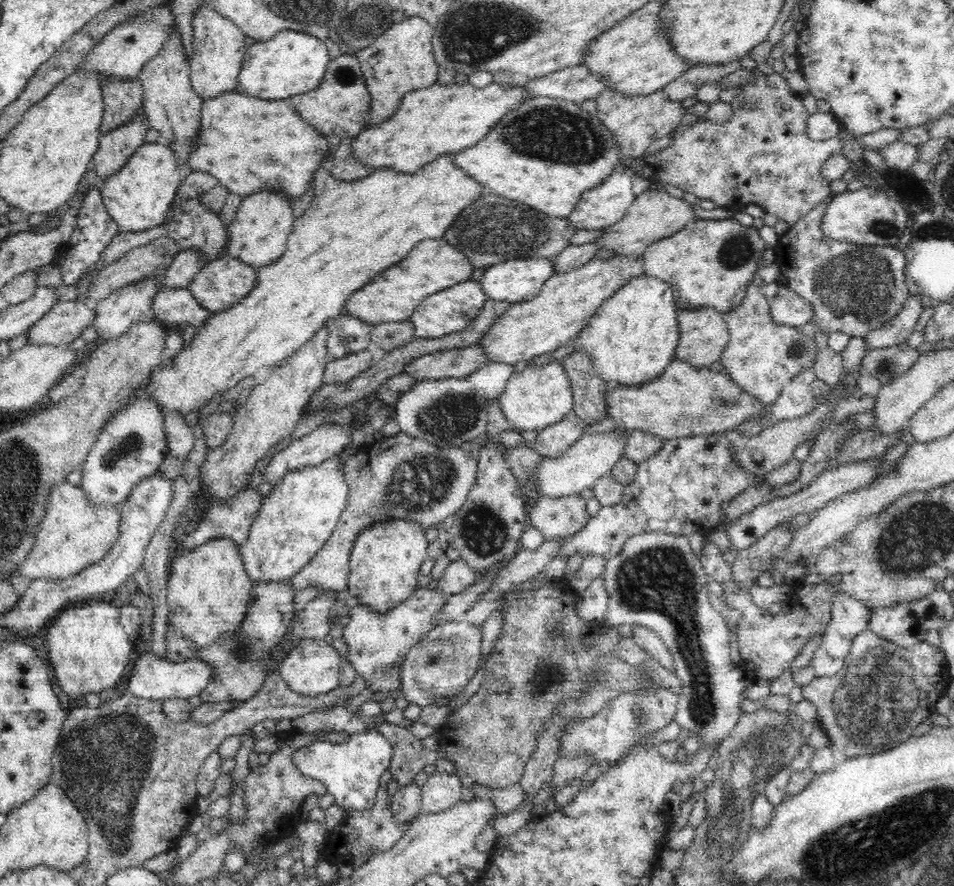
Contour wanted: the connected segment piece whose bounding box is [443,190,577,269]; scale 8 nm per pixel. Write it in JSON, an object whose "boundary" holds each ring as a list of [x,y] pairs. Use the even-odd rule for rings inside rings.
{"boundary":[[[484,190],[483,195],[471,202],[464,212],[452,222],[452,226],[443,236],[448,242],[458,242],[454,245],[464,252],[474,269],[488,268],[520,258],[551,259],[570,246],[570,238],[577,232],[576,227],[570,225],[566,217],[544,214],[489,190]]]}

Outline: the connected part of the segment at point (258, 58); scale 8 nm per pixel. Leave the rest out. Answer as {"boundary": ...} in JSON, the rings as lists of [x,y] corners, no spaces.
{"boundary":[[[280,30],[274,38],[256,41],[246,49],[244,64],[242,64],[242,70],[240,70],[237,80],[240,88],[244,90],[244,94],[248,96],[264,100],[288,100],[291,96],[314,90],[323,81],[330,60],[331,57],[324,41],[316,38],[316,36],[296,30]]]}

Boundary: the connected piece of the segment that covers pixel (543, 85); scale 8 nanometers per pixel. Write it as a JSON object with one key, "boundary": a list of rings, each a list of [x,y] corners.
{"boundary":[[[574,66],[546,74],[546,76],[534,77],[524,86],[527,94],[532,97],[543,96],[550,98],[557,98],[558,100],[565,100],[582,105],[585,100],[594,99],[604,89],[607,89],[607,78],[601,78],[597,74],[590,73],[590,69],[584,66]]]}

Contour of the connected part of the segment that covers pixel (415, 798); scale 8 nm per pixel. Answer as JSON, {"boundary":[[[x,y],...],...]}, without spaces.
{"boundary":[[[415,781],[407,785],[400,785],[391,802],[394,819],[400,823],[410,823],[422,814],[421,787]]]}

